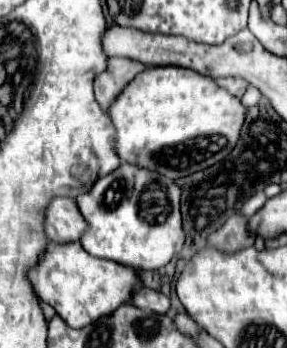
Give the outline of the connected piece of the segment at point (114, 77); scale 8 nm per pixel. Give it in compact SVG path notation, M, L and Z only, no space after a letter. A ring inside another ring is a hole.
M114 57L112 61L108 61L108 69L94 77L94 93L96 93L96 101L100 103L100 107L106 111L110 107L110 103L114 101L114 97L142 69L144 69L144 65L138 63L138 61L132 61L132 59Z

